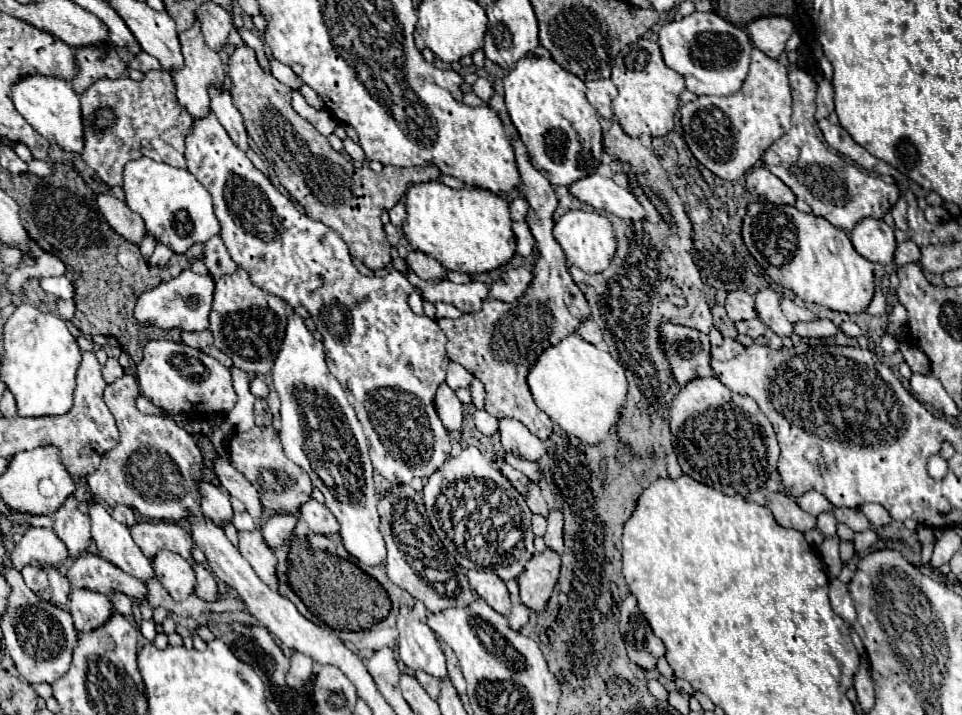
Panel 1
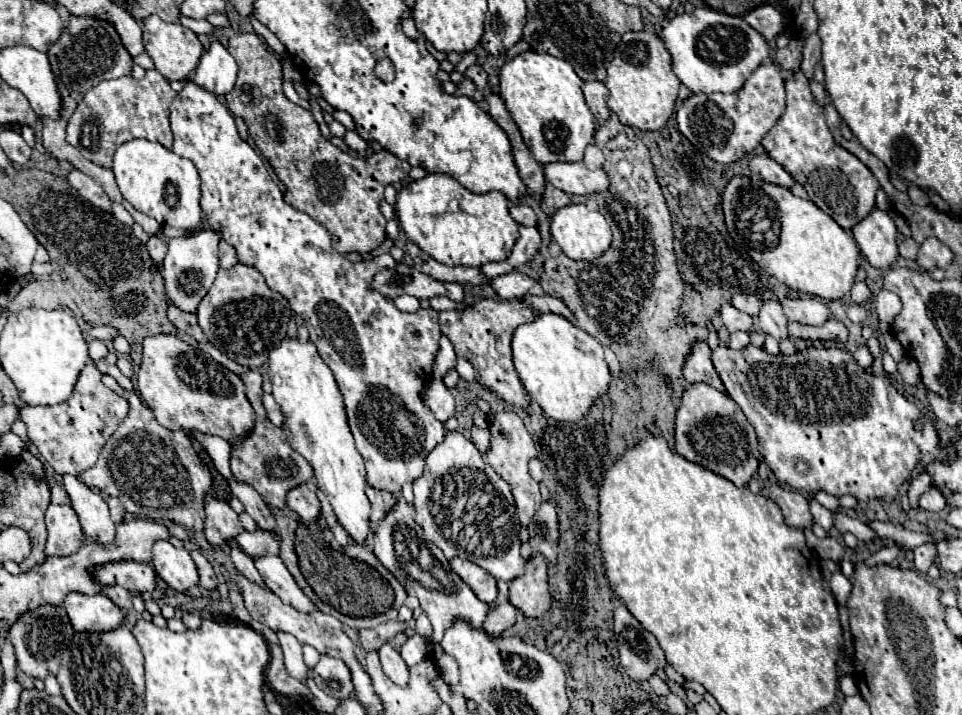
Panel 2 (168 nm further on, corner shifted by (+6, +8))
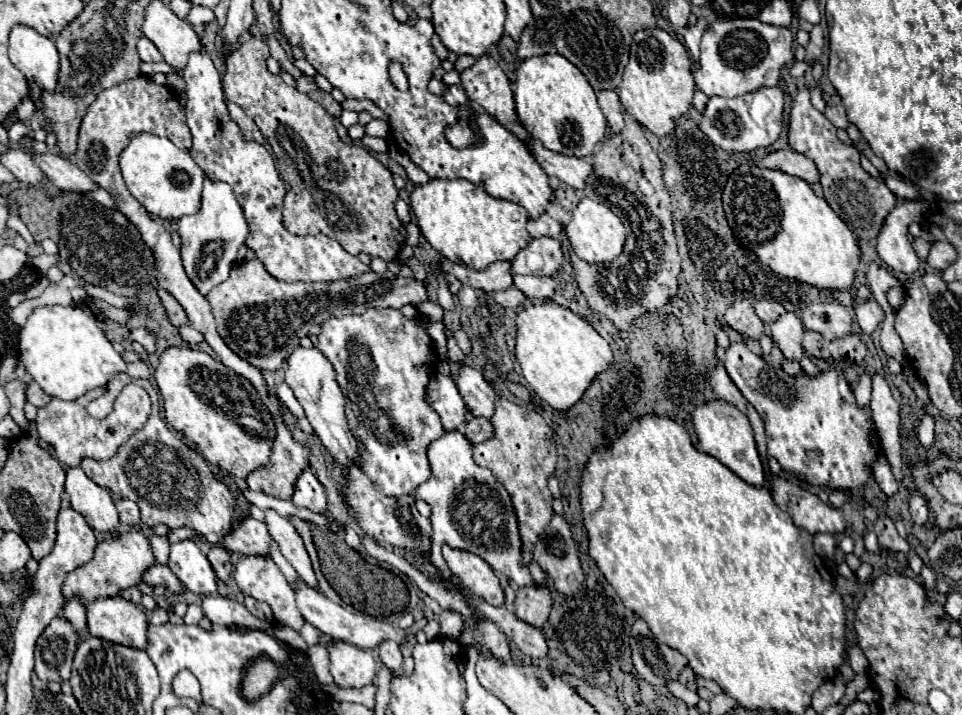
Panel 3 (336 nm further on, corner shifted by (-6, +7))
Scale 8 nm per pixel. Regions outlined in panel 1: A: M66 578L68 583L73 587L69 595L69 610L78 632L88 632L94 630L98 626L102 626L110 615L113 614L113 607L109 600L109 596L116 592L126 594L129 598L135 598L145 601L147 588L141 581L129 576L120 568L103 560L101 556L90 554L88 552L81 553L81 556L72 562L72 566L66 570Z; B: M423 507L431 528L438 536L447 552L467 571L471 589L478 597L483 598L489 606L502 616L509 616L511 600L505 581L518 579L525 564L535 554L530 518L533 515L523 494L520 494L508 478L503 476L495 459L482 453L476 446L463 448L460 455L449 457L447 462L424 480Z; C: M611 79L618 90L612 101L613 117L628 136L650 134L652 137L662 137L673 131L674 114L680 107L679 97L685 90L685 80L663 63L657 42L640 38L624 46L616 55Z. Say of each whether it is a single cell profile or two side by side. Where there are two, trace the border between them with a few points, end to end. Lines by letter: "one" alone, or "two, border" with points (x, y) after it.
A: two, border (73, 588), (92, 589), (108, 597)
B: two, border (466, 570), (468, 568), (490, 570), (504, 581)
C: one

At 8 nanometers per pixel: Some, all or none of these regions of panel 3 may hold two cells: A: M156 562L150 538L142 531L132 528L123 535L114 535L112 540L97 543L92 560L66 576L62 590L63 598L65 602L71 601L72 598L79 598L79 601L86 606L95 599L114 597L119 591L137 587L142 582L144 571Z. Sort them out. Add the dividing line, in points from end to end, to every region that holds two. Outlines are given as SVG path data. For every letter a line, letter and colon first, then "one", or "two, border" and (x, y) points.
A: one

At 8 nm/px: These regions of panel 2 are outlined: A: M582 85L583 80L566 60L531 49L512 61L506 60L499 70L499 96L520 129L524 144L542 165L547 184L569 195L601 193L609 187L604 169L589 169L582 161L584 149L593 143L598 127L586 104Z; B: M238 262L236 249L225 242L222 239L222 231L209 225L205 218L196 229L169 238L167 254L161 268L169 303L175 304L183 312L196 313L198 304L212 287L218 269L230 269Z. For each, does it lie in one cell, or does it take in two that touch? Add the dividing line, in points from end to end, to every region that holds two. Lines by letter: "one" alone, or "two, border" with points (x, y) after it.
A: two, border (581, 161), (550, 161), (542, 165)
B: two, border (222, 239), (218, 243), (218, 263), (221, 266)

